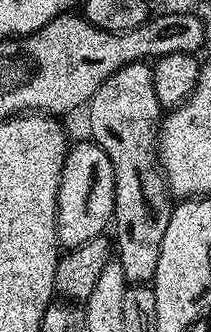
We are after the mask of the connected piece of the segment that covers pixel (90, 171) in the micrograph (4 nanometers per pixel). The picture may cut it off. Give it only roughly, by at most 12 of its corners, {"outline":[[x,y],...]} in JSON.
{"outline":[[91,139],[62,163],[56,226],[65,250],[113,224],[114,167]]}

